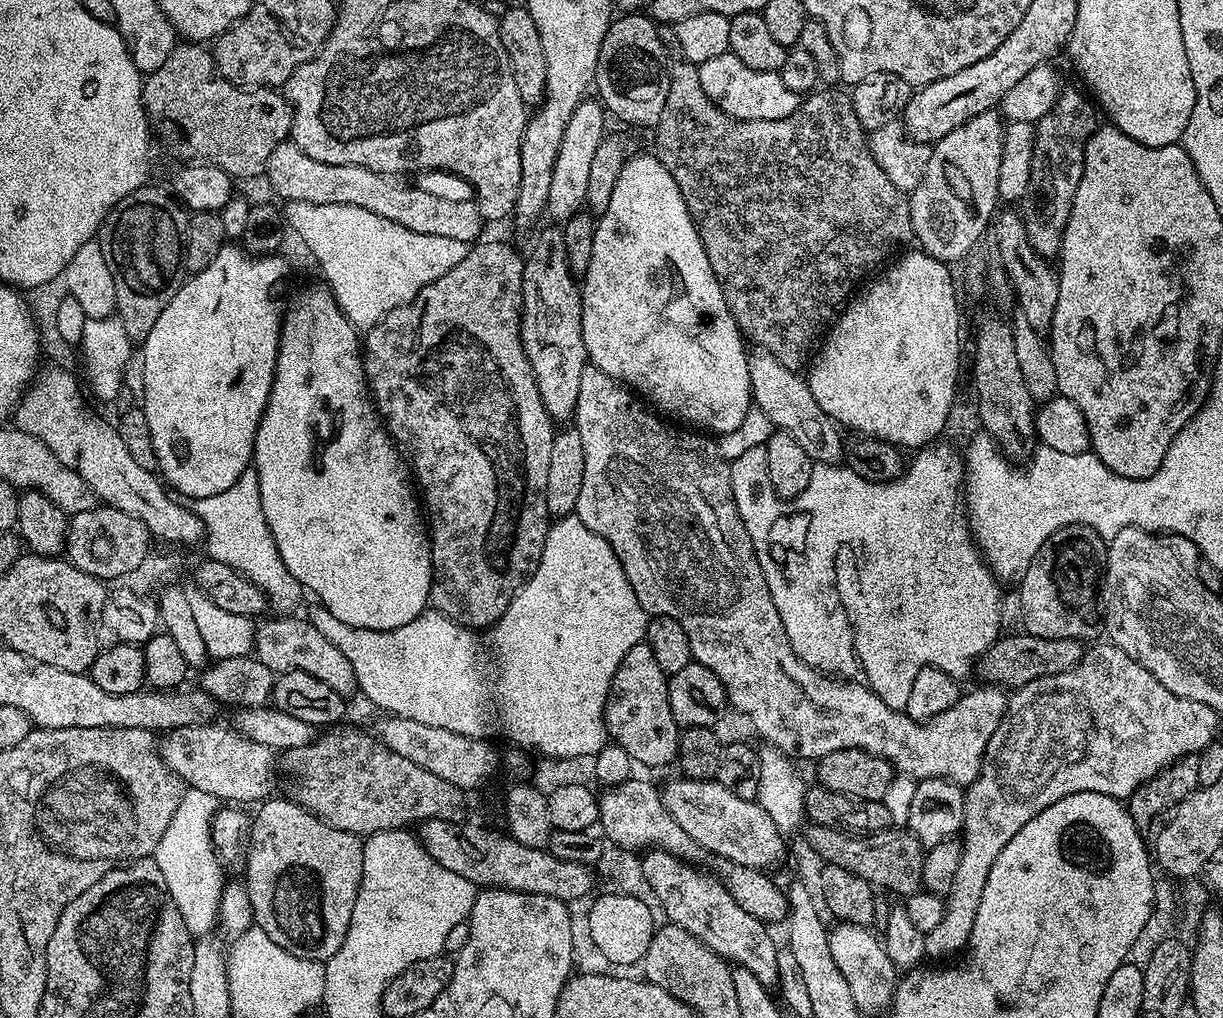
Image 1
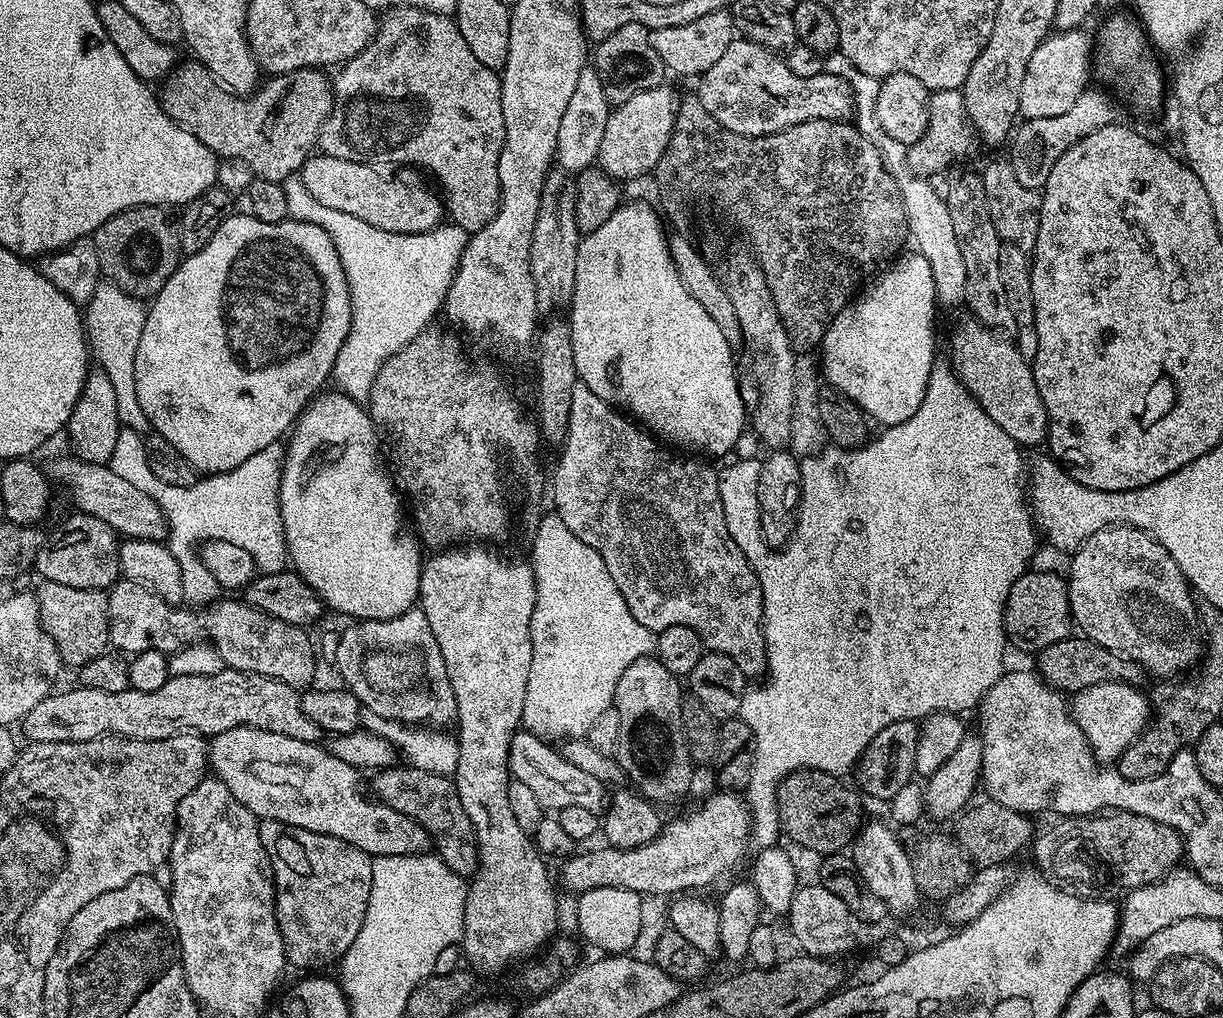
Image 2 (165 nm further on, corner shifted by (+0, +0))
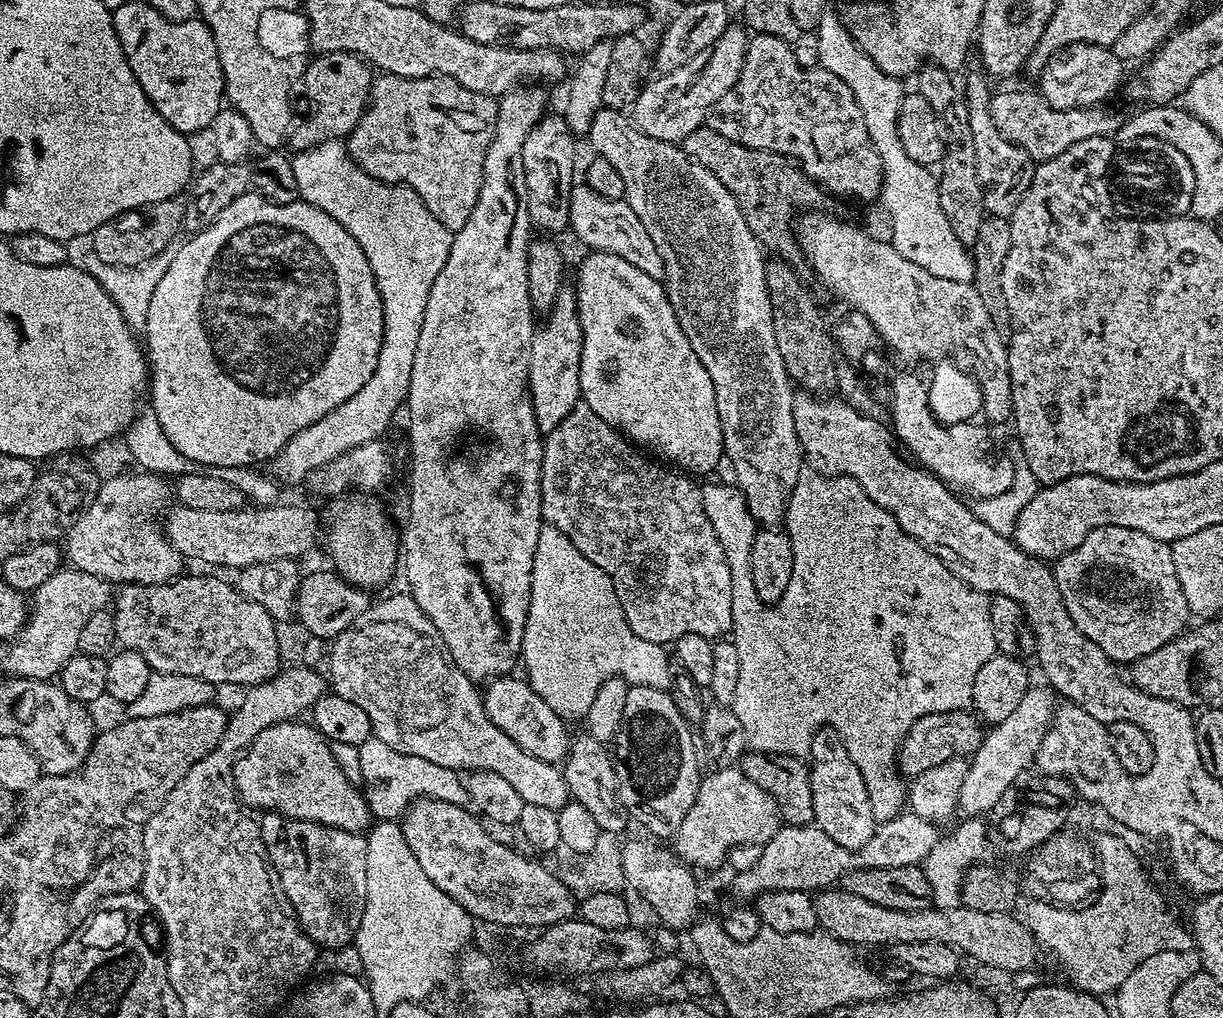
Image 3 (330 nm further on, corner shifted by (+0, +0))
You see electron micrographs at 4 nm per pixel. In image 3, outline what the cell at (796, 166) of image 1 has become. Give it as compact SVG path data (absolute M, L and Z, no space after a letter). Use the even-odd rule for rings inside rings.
M705 126L694 130L694 134L683 140L682 147L695 164L710 170L710 174L714 174L714 178L730 190L746 218L746 226L750 226L765 249L784 248L788 243L792 244L794 217L801 210L815 209L822 197L820 185L804 173L797 161L777 152L754 150L738 142L730 142L713 128Z

